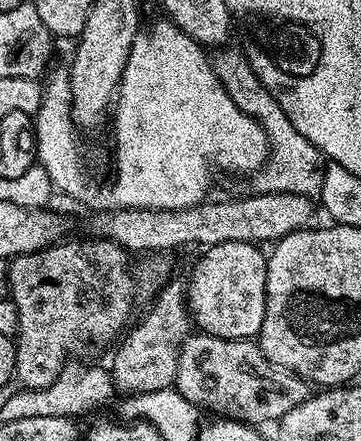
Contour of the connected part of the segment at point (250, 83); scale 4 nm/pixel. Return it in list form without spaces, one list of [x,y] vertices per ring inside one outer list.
[[[217,48],[211,54],[210,60],[214,67],[214,75],[218,75],[230,99],[234,99],[234,103],[238,103],[238,107],[242,107],[246,115],[253,117],[264,128],[268,136],[268,162],[254,174],[255,192],[289,193],[290,195],[302,195],[309,199],[315,198],[323,185],[326,164],[324,154],[318,151],[318,147],[314,147],[314,143],[310,143],[310,139],[305,139],[304,136],[298,135],[298,131],[294,131],[294,123],[286,119],[286,111],[278,107],[274,95],[270,95],[266,87],[262,87],[258,75],[254,75],[250,67],[247,56],[236,49],[228,48]]]

